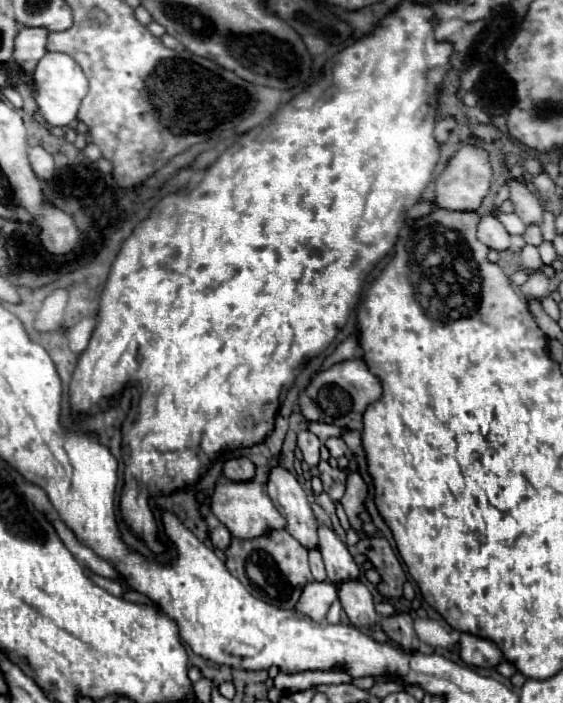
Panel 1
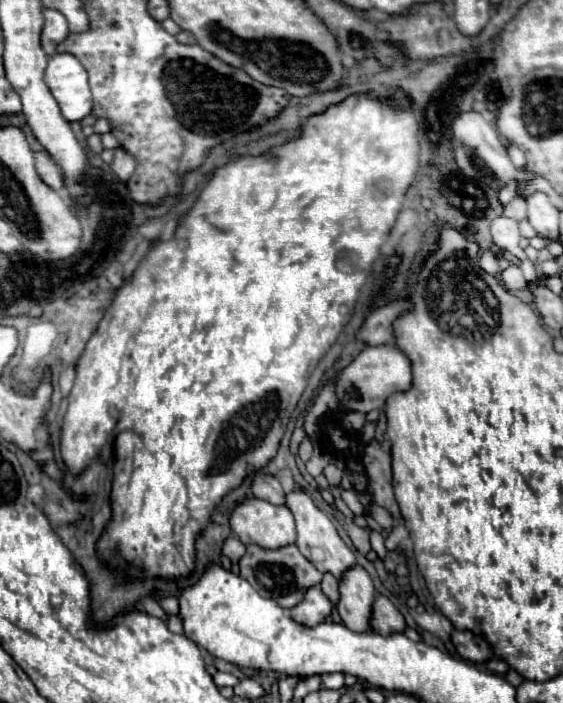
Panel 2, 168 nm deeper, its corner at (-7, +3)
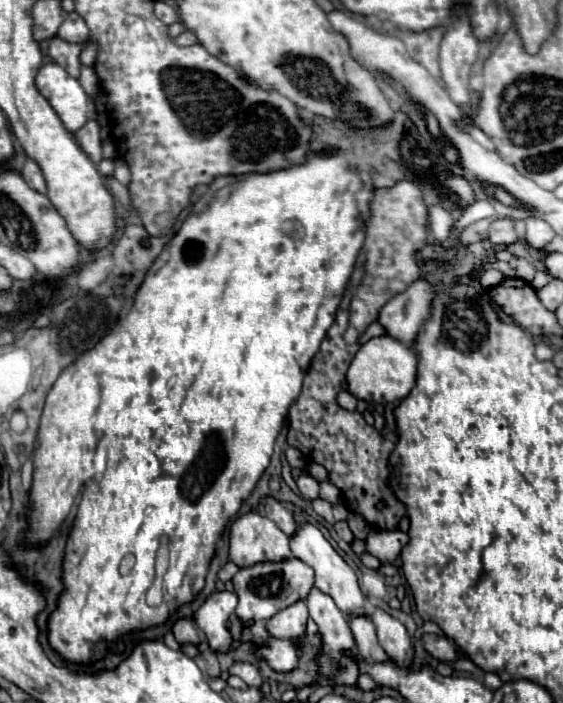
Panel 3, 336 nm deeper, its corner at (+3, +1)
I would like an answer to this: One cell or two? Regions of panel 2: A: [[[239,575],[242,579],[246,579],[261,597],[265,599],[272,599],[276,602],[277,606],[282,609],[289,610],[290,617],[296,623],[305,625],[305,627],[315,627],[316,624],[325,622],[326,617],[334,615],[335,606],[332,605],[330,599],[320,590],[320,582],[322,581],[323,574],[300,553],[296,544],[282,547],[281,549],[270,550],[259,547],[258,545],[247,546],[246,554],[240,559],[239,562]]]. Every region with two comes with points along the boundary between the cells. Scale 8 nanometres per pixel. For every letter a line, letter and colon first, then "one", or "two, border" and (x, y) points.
A: two, border (318, 586), (312, 586), (289, 610)

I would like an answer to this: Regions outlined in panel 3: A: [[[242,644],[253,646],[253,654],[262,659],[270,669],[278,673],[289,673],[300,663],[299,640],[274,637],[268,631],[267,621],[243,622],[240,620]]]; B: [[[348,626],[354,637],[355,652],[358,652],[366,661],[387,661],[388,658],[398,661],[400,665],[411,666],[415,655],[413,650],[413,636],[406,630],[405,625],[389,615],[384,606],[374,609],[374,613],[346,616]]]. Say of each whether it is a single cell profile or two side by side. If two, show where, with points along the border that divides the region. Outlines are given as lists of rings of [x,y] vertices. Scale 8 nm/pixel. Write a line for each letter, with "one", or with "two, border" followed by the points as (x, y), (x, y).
A: one
B: two, border (370, 613), (369, 618), (373, 624), (377, 642), (389, 657)

